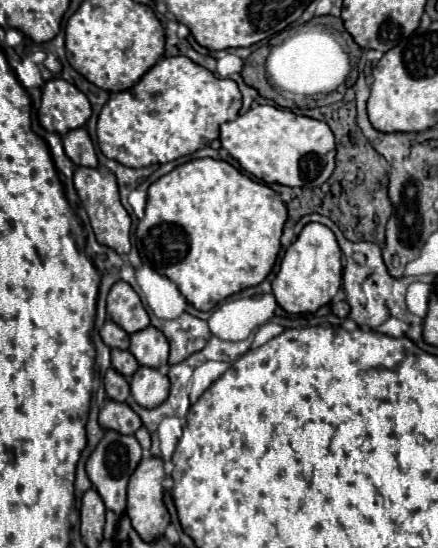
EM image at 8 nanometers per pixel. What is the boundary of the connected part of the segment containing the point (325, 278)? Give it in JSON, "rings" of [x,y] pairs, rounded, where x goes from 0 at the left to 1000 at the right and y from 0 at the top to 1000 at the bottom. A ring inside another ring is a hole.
{"rings":[[[733,407],[696,411],[678,440],[651,458],[637,484],[637,498],[623,513],[623,538],[632,553],[664,575],[719,571],[737,557],[756,553],[756,546],[779,527],[779,513],[783,513],[779,469],[783,462],[769,447],[765,425],[751,414]]]}

